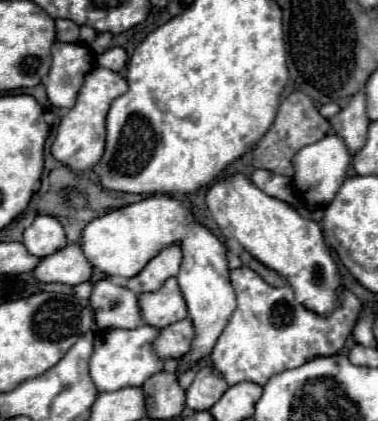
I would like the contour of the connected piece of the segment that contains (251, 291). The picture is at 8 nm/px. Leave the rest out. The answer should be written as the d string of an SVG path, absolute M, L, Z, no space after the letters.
M250 267L234 269L230 277L238 307L212 349L214 367L224 375L228 385L236 385L240 381L264 385L270 377L290 367L300 367L312 357L336 355L352 333L362 309L356 295L344 287L338 291L338 307L330 315L318 315L296 303L290 285L272 287Z

